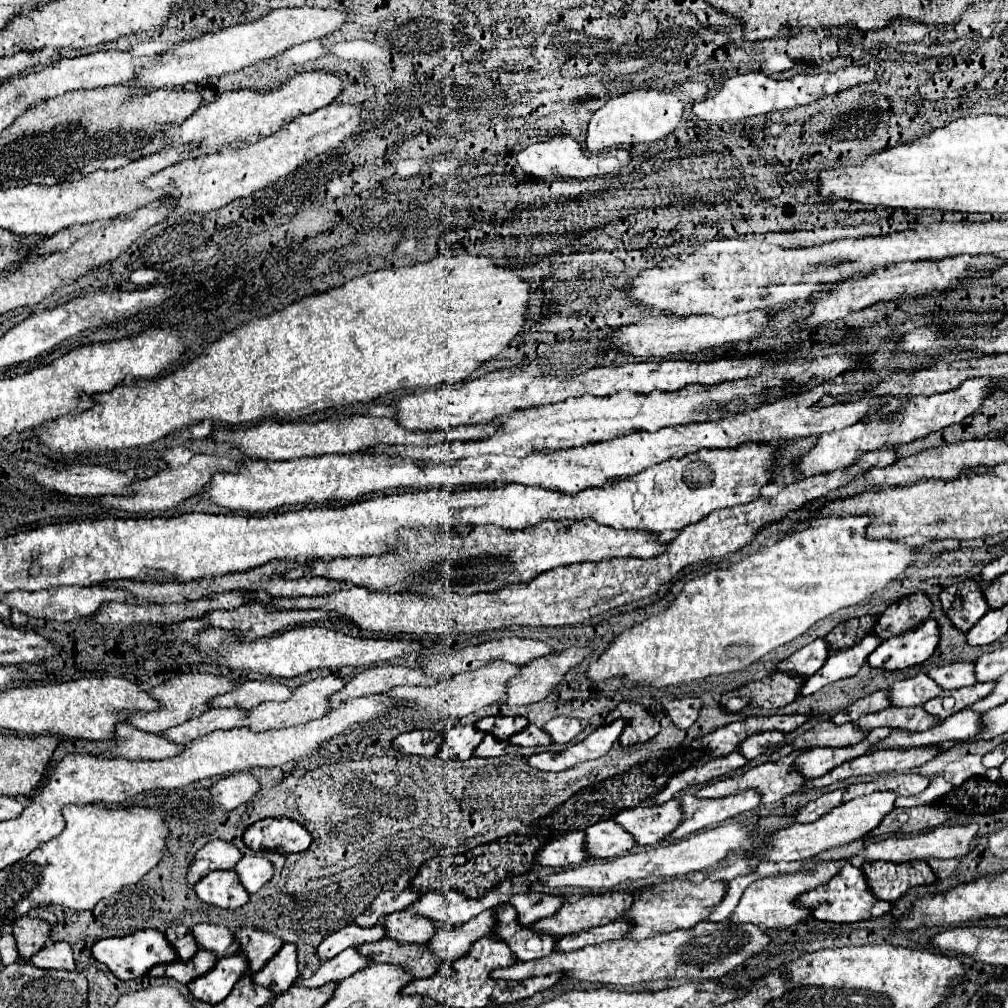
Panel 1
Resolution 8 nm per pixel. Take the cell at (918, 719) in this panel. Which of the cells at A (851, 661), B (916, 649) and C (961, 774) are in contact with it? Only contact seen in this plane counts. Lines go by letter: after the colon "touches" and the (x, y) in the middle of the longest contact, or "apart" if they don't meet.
A: apart
B: apart
C: apart

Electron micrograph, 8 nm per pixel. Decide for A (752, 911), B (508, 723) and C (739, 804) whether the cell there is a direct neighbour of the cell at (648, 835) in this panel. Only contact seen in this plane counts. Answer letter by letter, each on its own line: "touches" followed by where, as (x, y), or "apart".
A: apart
B: apart
C: touches (679, 819)

